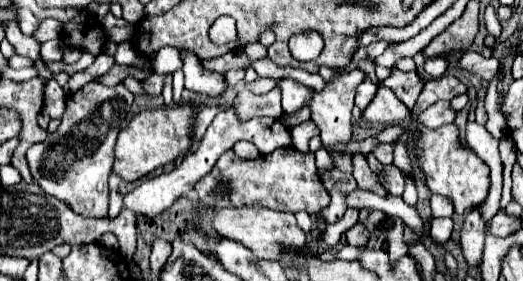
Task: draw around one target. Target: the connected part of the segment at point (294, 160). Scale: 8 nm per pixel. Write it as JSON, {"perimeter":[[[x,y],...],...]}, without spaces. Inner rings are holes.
{"perimeter":[[[294,147],[278,149],[270,155],[262,155],[254,161],[240,159],[232,149],[226,151],[214,165],[214,169],[202,177],[196,187],[200,203],[208,207],[268,207],[276,211],[306,211],[320,213],[330,203],[330,195],[324,189],[318,169],[314,165],[314,153],[300,153]]]}

